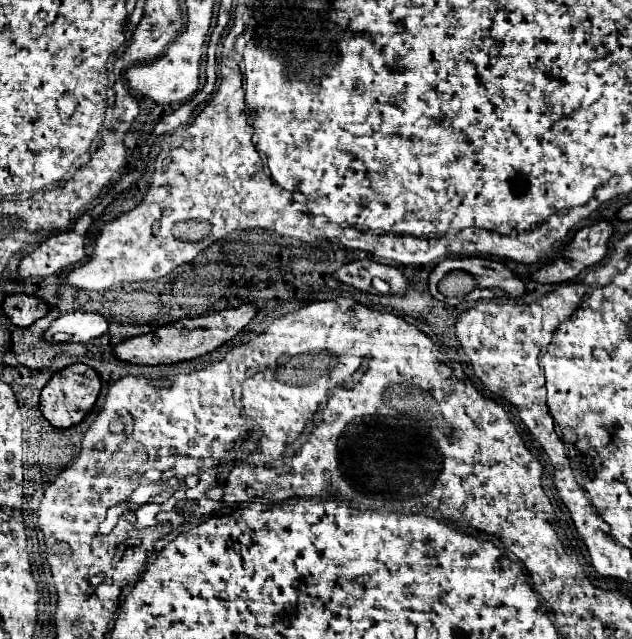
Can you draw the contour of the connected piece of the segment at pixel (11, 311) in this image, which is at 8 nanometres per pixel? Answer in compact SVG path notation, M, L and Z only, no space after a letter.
M11 294L3 302L3 310L15 326L31 326L35 320L43 318L49 312L49 304L39 296L31 294Z

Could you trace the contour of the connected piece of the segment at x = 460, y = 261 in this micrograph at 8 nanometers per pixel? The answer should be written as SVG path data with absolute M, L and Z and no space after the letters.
M451 258L451 260L437 264L433 268L431 276L429 276L429 290L431 290L433 298L441 300L437 284L451 270L465 270L465 272L471 272L475 276L477 290L471 292L467 296L467 300L493 298L493 292L479 292L483 288L503 288L513 298L521 298L521 296L527 294L525 282L519 276L511 274L511 270L499 260L491 260L491 258Z

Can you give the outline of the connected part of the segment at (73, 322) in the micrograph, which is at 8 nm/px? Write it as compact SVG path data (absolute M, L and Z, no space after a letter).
M69 312L59 316L45 332L49 342L89 342L107 334L109 320L95 312Z

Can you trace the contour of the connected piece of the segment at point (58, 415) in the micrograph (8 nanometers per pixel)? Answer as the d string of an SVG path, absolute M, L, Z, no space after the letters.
M73 364L53 374L47 386L41 392L41 412L55 428L71 428L79 424L95 406L97 396L101 392L99 374L87 364Z

